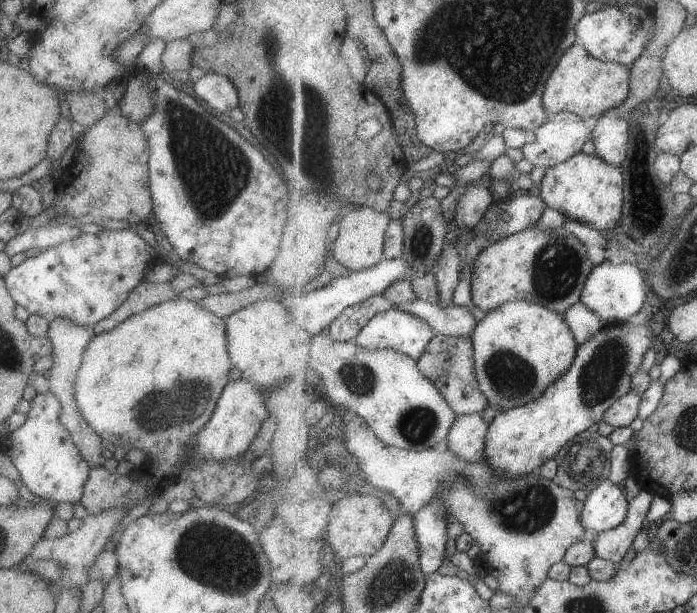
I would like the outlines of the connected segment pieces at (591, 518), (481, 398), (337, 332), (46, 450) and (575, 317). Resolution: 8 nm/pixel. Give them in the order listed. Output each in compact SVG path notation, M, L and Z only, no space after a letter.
M605 480L587 495L583 511L583 523L590 535L618 528L629 518L631 501L618 483Z
M437 334L430 342L426 354L419 360L419 367L441 391L453 406L458 415L479 413L486 406L491 406L489 398L482 390L481 380L477 373L476 349L473 337L453 337Z
M376 295L348 307L328 328L328 334L342 343L355 342L364 327L378 314L393 309L394 303L385 295Z
M48 390L37 394L30 403L30 410L25 414L26 422L9 432L8 448L4 454L10 456L12 464L18 469L26 495L50 499L54 504L78 503L91 466L74 444L70 431L60 424L60 401Z
M578 301L566 316L581 347L606 327L602 318L584 301Z

